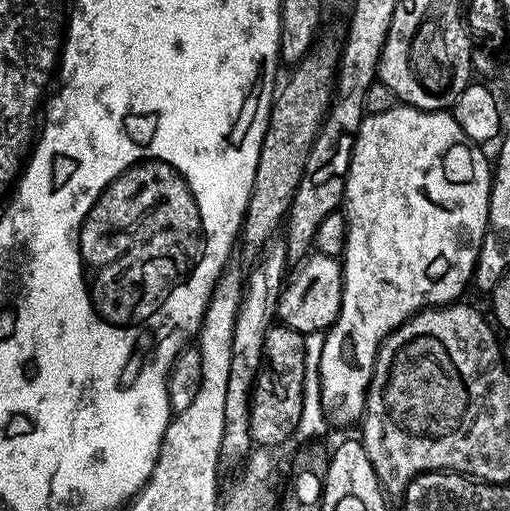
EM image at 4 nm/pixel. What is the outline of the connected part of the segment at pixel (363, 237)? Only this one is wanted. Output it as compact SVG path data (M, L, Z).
M414 106L418 108L386 108L383 112L378 112L375 116L367 115L363 119L362 125L358 127L358 134L354 137L354 153L350 159L350 169L346 175L346 194L344 197L344 215L346 218L346 250L342 253L340 259L342 261L342 277L344 278L344 288L342 290L342 309L336 318L336 322L325 333L322 341L322 353L316 365L318 374L318 385L320 386L320 398L322 399L322 409L326 411L326 419L331 425L334 424L354 424L362 416L362 407L366 404L366 387L370 384L370 371L374 368L374 355L378 352L378 343L385 338L386 335L393 333L395 329L406 323L413 317L414 313L421 312L427 306L445 306L455 303L459 299L458 296L465 290L466 284L471 283L474 277L474 267L478 261L478 251L482 248L482 240L488 234L490 227L490 185L492 183L492 164L486 161L486 156L479 145L467 140L464 130L460 130L460 126L455 122L453 115L449 111L446 112L425 112L422 106Z

